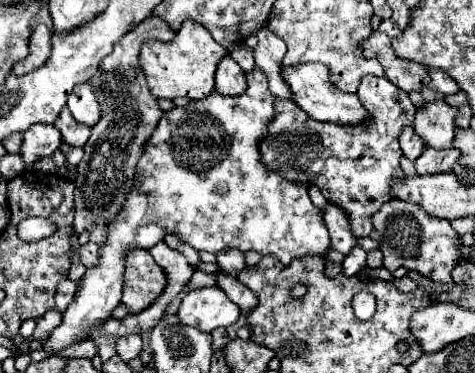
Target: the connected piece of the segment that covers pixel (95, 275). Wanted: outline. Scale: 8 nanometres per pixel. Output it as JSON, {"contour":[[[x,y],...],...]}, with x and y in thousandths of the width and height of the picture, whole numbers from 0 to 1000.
{"contour":[[[547,182],[518,198],[522,236],[497,263],[476,263],[446,247],[429,268],[408,268],[392,284],[366,284],[345,300],[341,322],[303,386],[299,424],[286,445],[282,499],[269,509],[257,563],[240,579],[227,606],[223,654],[211,660],[206,708],[189,713],[181,735],[160,756],[160,788],[143,831],[135,836],[135,863],[122,874],[105,912],[93,922],[93,944],[118,949],[147,922],[168,917],[173,890],[194,885],[211,863],[236,847],[236,831],[257,799],[257,745],[265,724],[265,681],[282,665],[316,670],[345,633],[375,606],[375,638],[413,670],[463,676],[472,665],[497,665],[505,676],[535,670],[552,686],[577,686],[589,708],[606,713],[619,692],[640,686],[686,686],[695,670],[695,633],[682,601],[682,563],[665,558],[648,525],[648,499],[594,477],[585,461],[560,450],[547,424],[547,381],[564,359],[564,332],[577,322],[577,257],[564,241],[564,214]]]}

